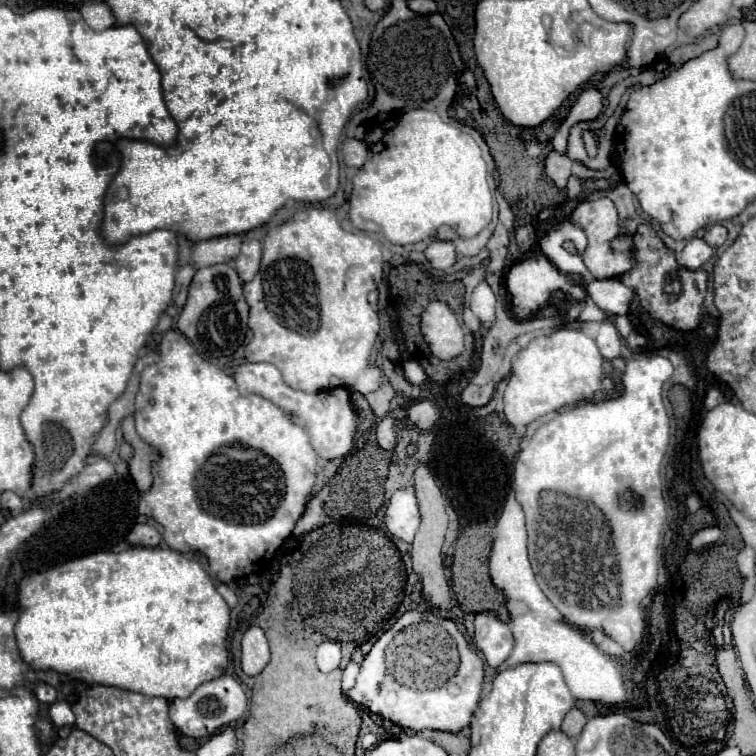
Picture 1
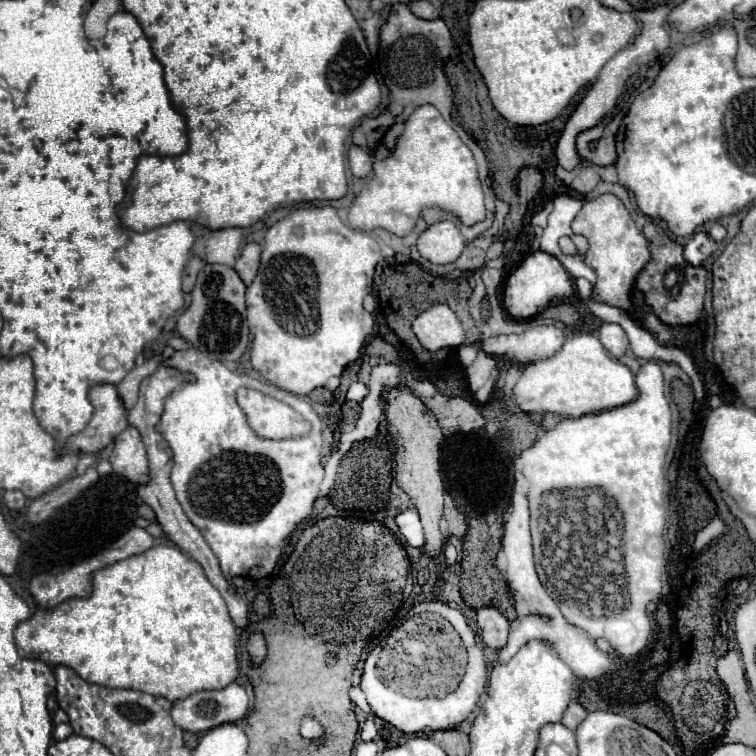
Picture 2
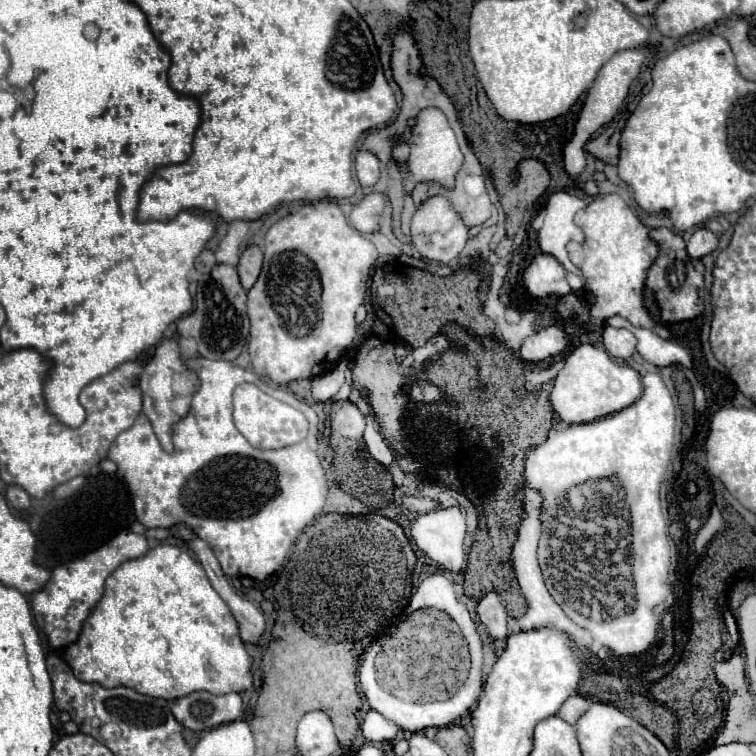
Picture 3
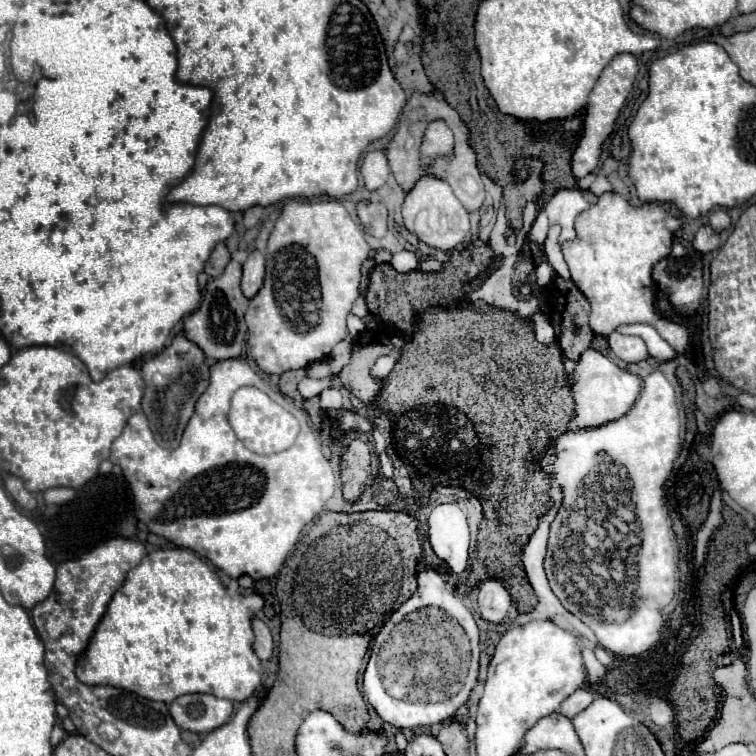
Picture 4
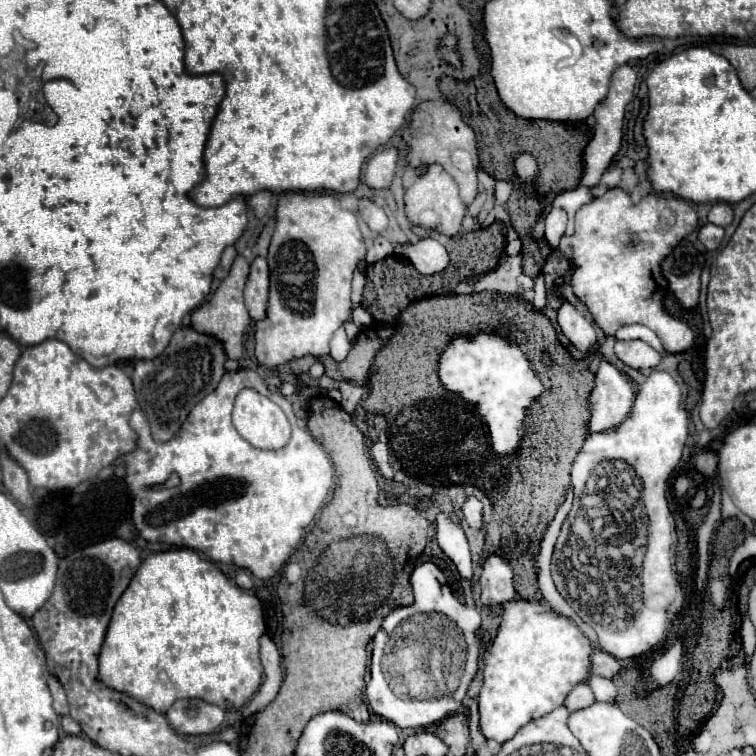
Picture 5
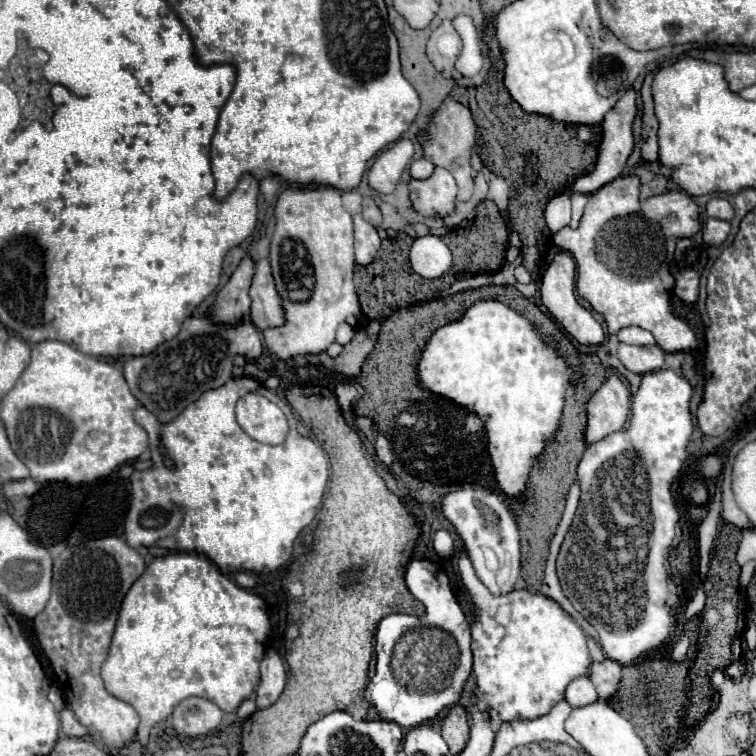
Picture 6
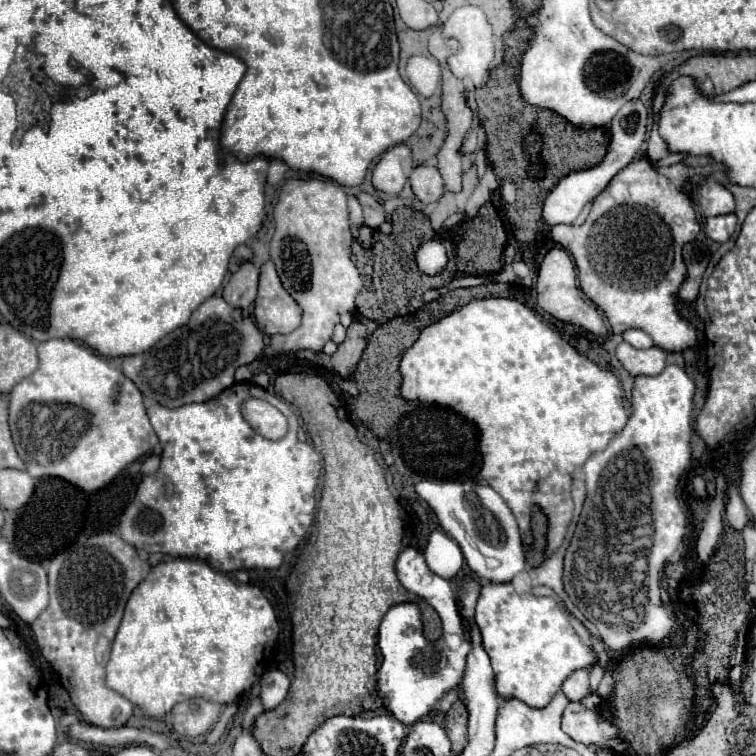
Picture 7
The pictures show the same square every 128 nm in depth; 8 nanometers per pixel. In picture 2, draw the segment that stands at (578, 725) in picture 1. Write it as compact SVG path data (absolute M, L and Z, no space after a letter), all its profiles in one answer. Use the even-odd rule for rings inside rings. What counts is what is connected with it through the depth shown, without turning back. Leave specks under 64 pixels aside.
M572 700L570 706L568 706L568 710L564 712L562 724L564 724L566 728L570 728L570 730L576 730L578 724L580 724L584 718L586 718L586 710L584 710L576 700Z

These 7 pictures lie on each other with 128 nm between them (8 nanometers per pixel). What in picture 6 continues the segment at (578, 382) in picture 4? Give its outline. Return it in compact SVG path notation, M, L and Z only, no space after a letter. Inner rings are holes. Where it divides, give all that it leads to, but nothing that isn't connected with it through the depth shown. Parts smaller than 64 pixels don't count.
M610 374L588 402L586 442L598 442L614 430L622 430L624 422L628 420L628 412L630 390L616 374Z

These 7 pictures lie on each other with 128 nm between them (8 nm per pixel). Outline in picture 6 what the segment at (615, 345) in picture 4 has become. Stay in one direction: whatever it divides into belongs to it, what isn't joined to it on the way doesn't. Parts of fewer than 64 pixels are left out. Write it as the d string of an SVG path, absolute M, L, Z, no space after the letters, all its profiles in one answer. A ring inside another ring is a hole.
M620 344L618 358L620 362L636 374L646 374L664 366L664 350L660 346L632 346Z

